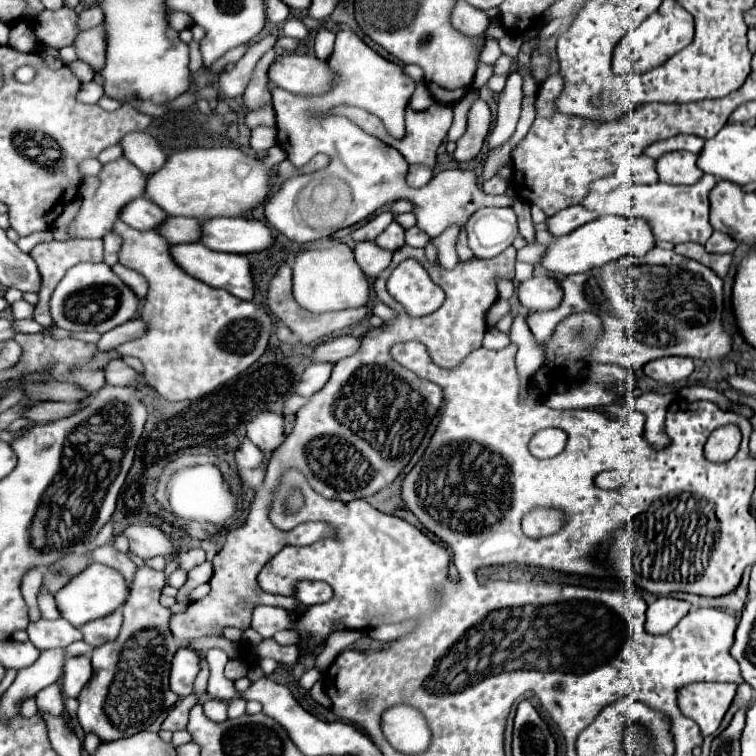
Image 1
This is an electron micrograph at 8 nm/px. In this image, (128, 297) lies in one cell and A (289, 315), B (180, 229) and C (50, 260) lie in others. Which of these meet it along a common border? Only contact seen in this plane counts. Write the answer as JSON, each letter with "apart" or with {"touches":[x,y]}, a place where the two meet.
{"A":"apart","B":"apart","C":{"touches":[59,282]}}

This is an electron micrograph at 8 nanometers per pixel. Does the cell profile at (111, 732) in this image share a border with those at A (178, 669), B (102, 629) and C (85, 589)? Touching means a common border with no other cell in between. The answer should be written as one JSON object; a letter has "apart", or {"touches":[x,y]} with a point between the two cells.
{"A":{"touches":[169,673]},"B":{"touches":[118,632]},"C":{"touches":[125,599]}}

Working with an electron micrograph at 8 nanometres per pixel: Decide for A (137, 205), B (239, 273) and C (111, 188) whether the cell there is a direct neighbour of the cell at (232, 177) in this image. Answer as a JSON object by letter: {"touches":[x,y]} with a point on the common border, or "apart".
{"A":{"touches":[156,203]},"B":"apart","C":{"touches":[145,185]}}

